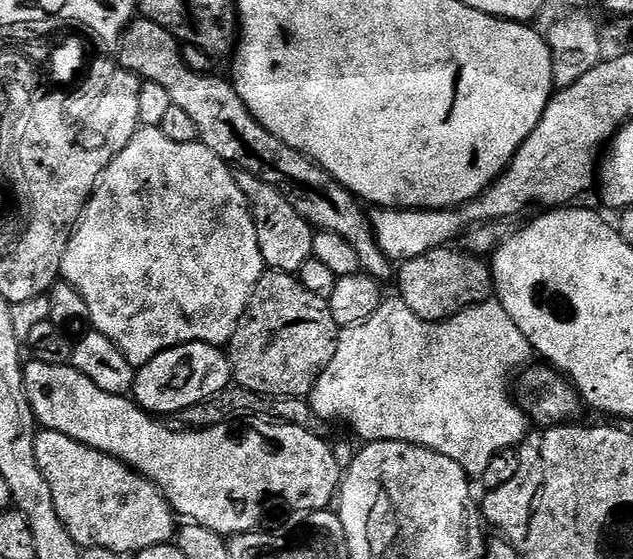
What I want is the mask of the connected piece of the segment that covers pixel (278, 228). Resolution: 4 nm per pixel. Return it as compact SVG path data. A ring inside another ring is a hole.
M239 169L235 171L235 180L237 185L241 185L241 193L245 193L247 204L251 207L257 229L257 245L261 249L264 264L272 271L299 272L313 258L315 231L311 224L282 191L261 177Z

